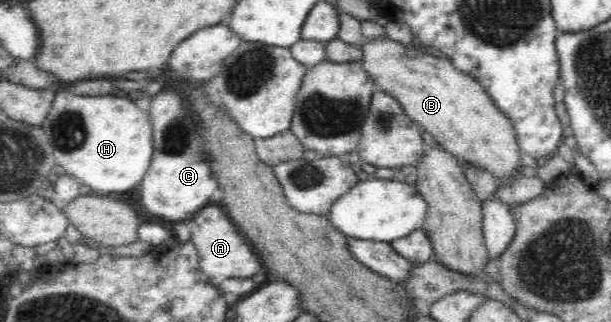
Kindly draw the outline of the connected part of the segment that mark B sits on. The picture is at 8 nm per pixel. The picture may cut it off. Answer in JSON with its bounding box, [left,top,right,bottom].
[358,35,522,180]

